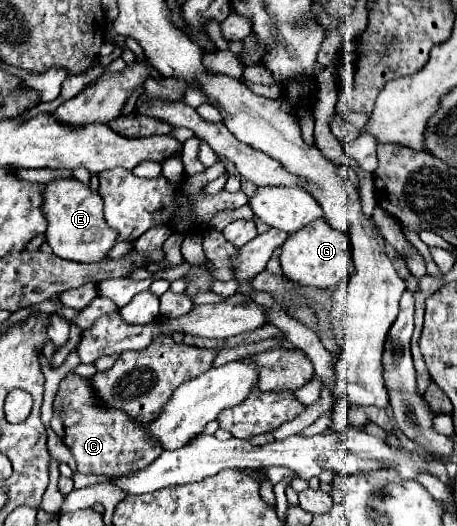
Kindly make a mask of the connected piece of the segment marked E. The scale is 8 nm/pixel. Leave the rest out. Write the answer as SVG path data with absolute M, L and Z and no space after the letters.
M62 177L46 183L42 193L42 211L48 219L46 229L46 241L52 247L54 255L68 259L68 261L80 261L80 263L96 263L104 259L104 255L112 249L116 231L112 231L106 225L104 211L102 211L102 199L96 191L90 189L88 183L82 183L74 177Z

